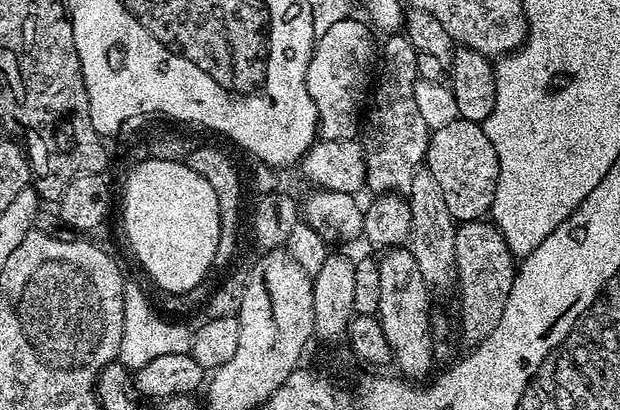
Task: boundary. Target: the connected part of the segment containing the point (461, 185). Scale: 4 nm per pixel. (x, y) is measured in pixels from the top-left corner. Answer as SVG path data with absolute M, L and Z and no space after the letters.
M458 117L431 131L426 168L441 186L446 208L450 208L450 216L457 223L481 221L491 211L498 184L498 156L481 123Z

